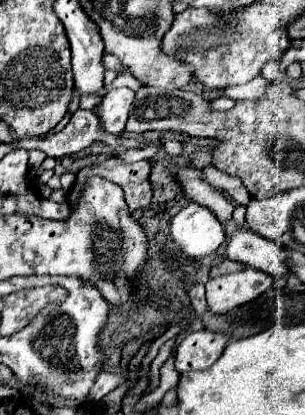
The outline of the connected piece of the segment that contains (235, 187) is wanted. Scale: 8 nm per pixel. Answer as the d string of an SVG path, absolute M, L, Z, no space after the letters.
M213 165L202 169L203 179L237 204L247 206L251 197L241 180L219 171Z

